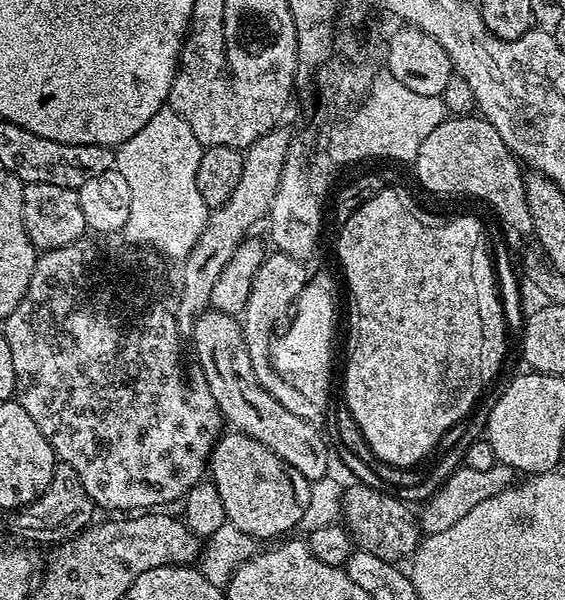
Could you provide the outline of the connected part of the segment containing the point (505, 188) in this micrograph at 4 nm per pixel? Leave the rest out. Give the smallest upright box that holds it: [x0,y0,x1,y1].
[415,113,532,236]

